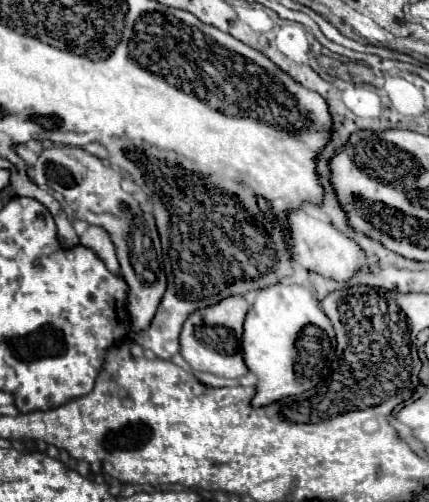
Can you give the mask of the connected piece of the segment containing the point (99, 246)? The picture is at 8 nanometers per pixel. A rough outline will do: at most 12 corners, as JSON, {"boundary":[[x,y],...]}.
{"boundary":[[89,226],[81,246],[95,250],[111,274],[121,274],[113,242],[103,228]]}

